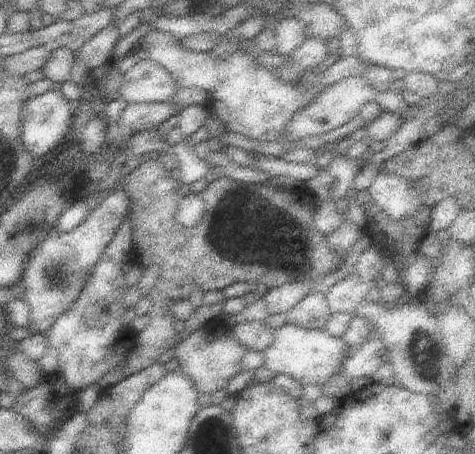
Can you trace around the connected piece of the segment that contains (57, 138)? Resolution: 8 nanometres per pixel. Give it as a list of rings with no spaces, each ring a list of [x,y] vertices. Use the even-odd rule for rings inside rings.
[[[49,90],[39,96],[31,96],[21,110],[21,141],[34,158],[58,150],[71,134],[73,114],[68,100],[60,90]]]

